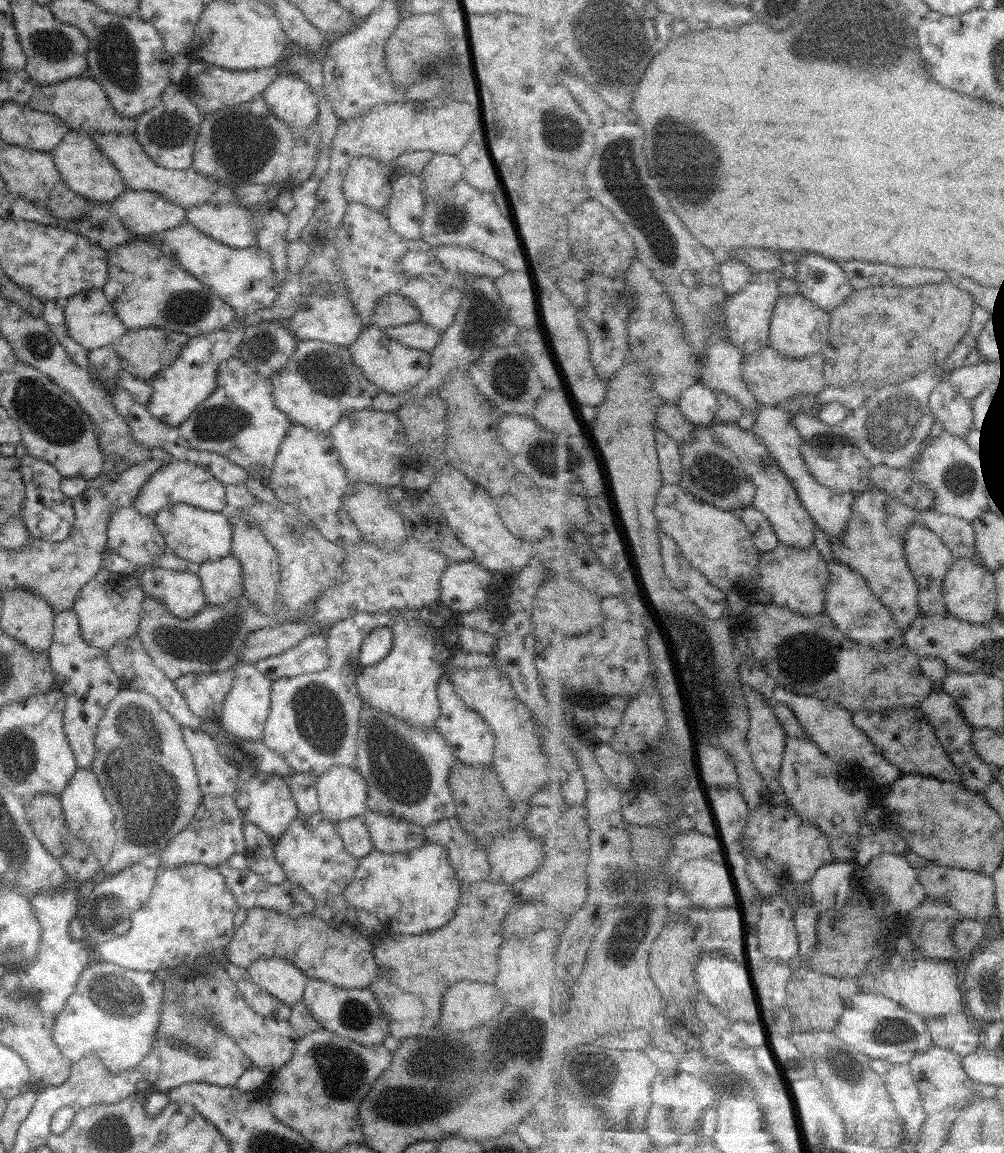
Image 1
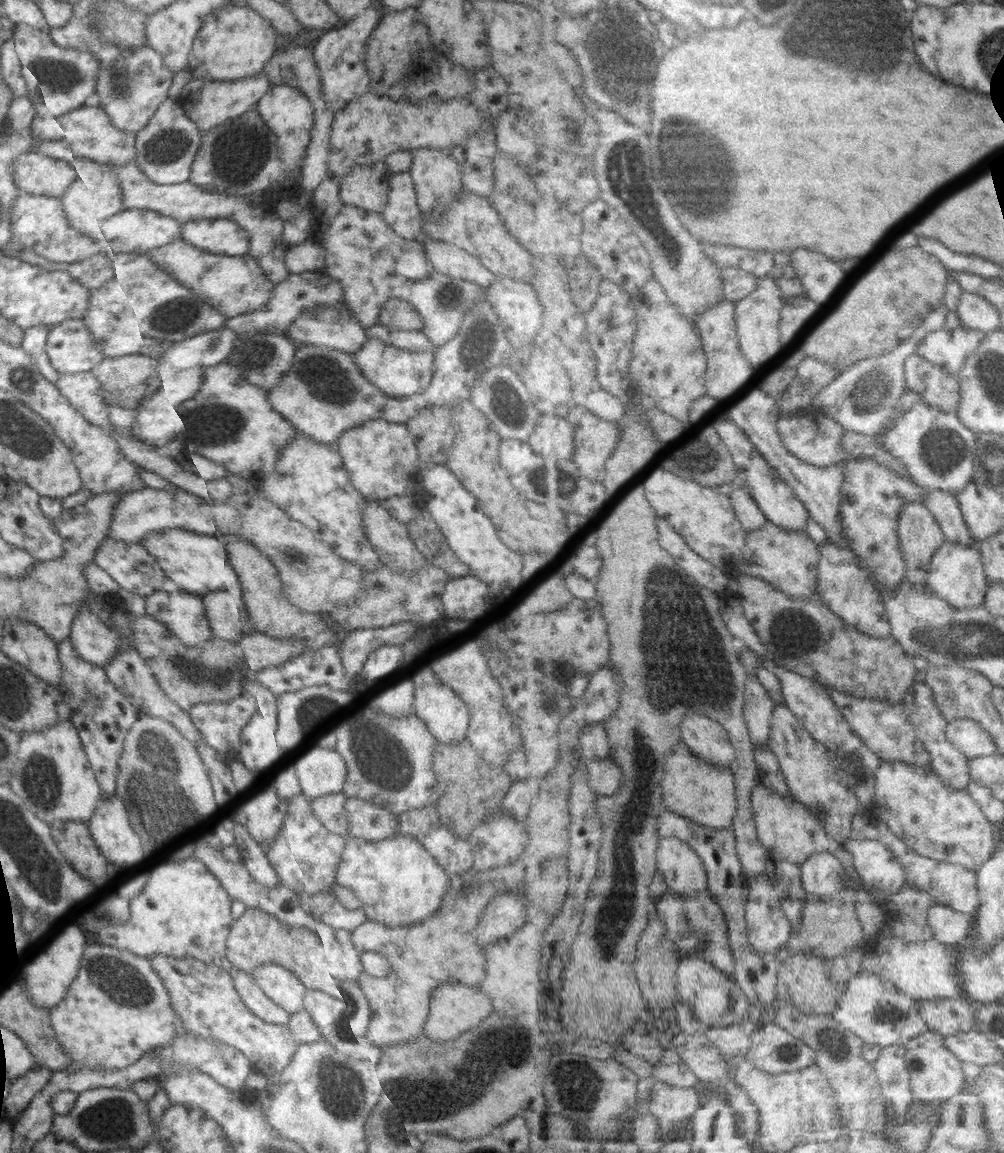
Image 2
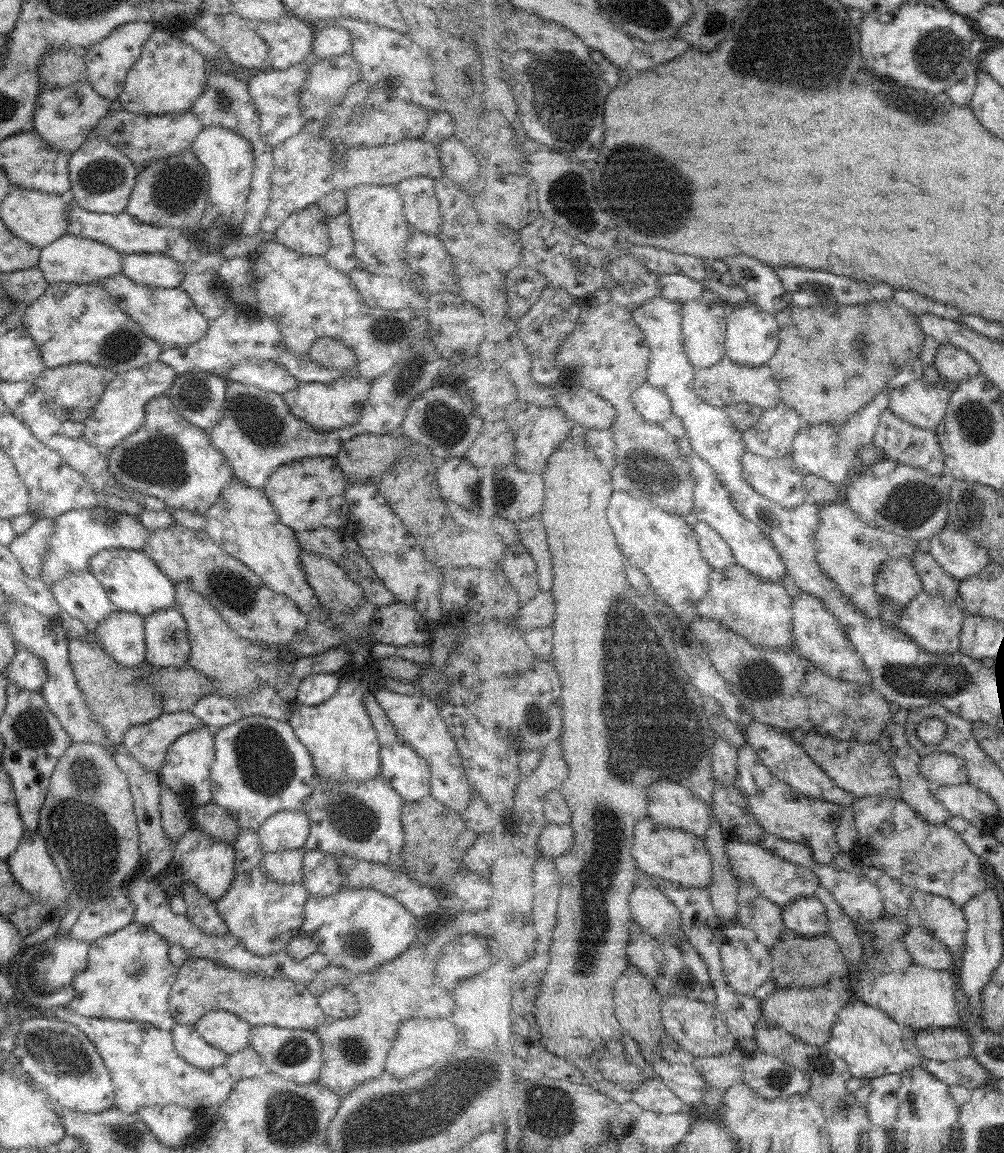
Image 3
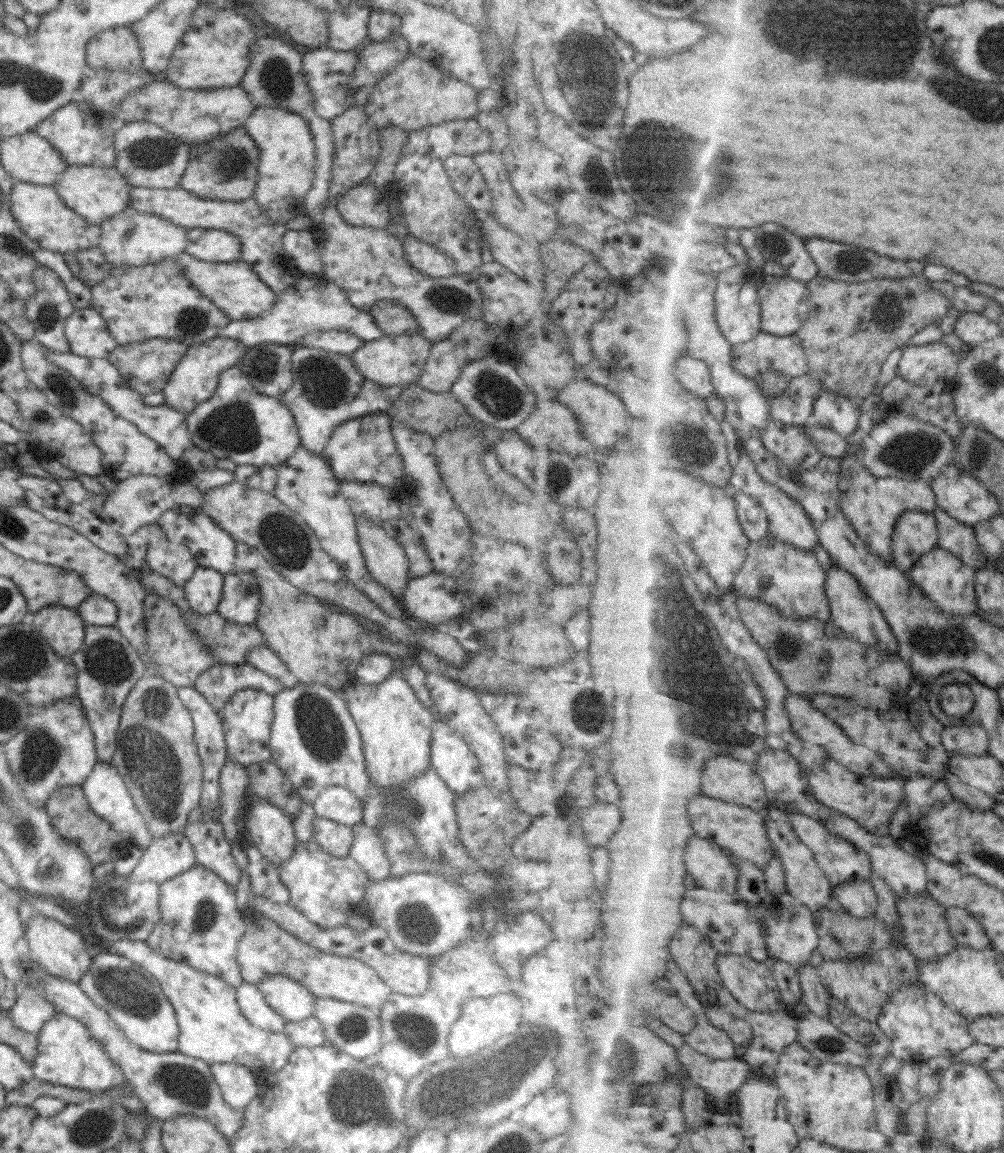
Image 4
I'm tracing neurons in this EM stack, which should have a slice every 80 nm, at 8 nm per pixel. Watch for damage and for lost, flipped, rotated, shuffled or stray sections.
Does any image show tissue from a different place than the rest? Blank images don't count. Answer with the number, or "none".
none

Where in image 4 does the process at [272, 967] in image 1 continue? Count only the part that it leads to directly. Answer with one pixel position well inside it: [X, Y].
[293, 1001]

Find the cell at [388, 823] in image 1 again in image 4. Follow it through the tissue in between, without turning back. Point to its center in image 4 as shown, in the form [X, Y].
[366, 849]

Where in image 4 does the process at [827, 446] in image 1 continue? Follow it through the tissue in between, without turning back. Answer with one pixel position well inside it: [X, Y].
[789, 443]

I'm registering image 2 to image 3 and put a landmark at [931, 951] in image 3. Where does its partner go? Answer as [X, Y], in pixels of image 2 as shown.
[942, 923]

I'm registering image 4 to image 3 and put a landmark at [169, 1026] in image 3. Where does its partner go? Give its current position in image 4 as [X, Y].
[234, 979]

